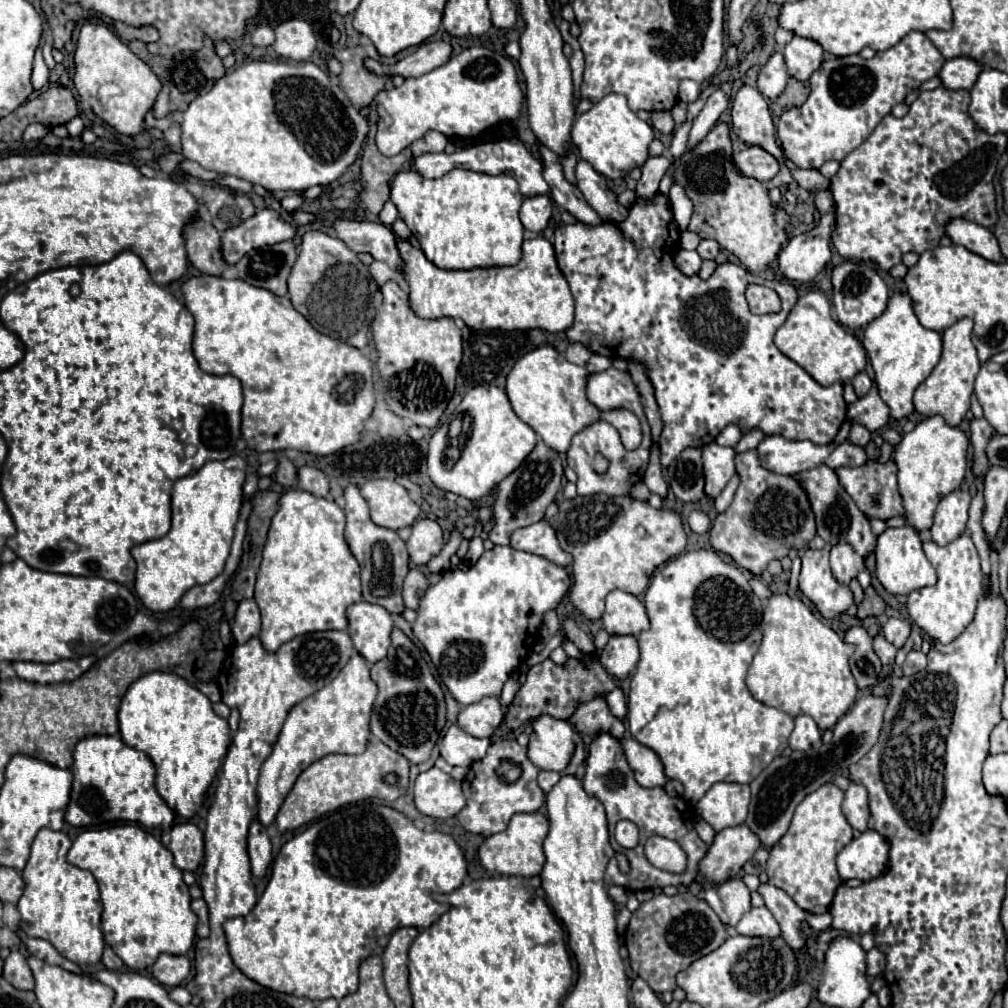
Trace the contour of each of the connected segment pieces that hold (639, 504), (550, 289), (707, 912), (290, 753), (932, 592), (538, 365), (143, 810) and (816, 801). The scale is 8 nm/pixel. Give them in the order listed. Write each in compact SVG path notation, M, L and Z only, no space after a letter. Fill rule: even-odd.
M563 497L551 525L557 531L561 547L573 555L571 603L593 621L603 615L605 597L613 589L641 595L647 589L653 571L661 563L683 553L687 545L681 513L665 507L653 509L647 501L631 497Z
M545 237L523 243L523 257L513 267L487 267L471 271L445 271L427 261L425 253L409 241L397 239L403 259L403 279L409 285L409 305L423 319L461 317L471 329L545 329L565 331L573 325L573 295L561 275L553 245Z
M689 891L677 893L675 897L657 895L655 899L643 903L639 911L635 911L625 933L631 969L659 995L665 991L675 991L675 973L683 971L689 963L701 959L703 955L715 951L725 939L727 931L717 913L703 899Z
M353 653L349 663L329 685L319 689L315 695L303 699L289 711L283 729L279 733L279 739L273 747L273 753L261 765L259 787L257 787L257 795L259 795L257 821L261 821L263 825L271 825L275 821L275 815L283 799L291 791L295 779L313 761L331 753L353 755L365 751L371 739L369 721L371 721L371 709L375 697L377 697L377 683L371 679L369 663L359 653Z
M963 533L953 543L939 547L937 543L925 539L923 541L925 555L929 563L935 567L939 581L933 587L917 589L909 595L907 611L911 619L935 641L951 643L957 635L965 631L965 627L973 621L977 601L983 593L983 573L979 567L979 553L971 541L969 533Z
M539 347L527 355L523 355L507 377L507 395L513 405L513 411L527 425L535 429L535 433L545 441L545 445L553 447L557 453L567 453L571 445L571 437L581 433L595 421L601 421L605 411L593 407L585 397L585 383L589 371L585 367L577 367L561 357L553 347Z
M93 735L81 739L75 747L75 761L71 767L73 773L73 789L71 801L67 807L67 823L75 827L109 827L109 823L137 823L147 829L167 829L173 825L175 813L167 807L167 803L157 795L155 789L155 765L151 759L129 745L125 745L119 737L113 735Z
M825 783L817 791L809 793L797 805L787 833L769 851L769 883L783 889L801 909L811 913L825 913L833 901L837 887L841 885L835 857L853 839L853 829L841 811L841 801L843 791L833 783Z

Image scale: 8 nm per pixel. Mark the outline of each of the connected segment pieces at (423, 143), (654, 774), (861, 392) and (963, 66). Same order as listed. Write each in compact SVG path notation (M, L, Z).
M429 131L425 137L417 139L417 141L411 145L411 151L413 151L415 157L417 157L417 155L423 155L423 153L429 153L429 151L437 153L437 151L443 151L448 142L448 137L441 135L439 131Z
M635 737L621 739L621 747L625 751L629 767L635 773L637 783L641 783L643 787L663 787L667 783L663 763L653 749L641 745Z
M865 371L859 373L859 375L853 379L853 389L855 389L855 395L857 395L857 397L865 397L865 395L869 393L871 385L873 385L873 381L869 379L869 375L867 375Z
M957 57L947 59L937 77L945 89L969 89L973 87L973 79L977 79L977 71L981 69L983 67L979 63L973 63L973 59Z

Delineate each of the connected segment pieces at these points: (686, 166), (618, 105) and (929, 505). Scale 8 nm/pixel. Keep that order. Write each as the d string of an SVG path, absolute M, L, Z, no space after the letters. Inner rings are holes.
M715 125L697 147L685 151L675 171L675 181L687 189L687 195L695 205L689 231L695 231L701 239L717 241L721 247L737 255L751 273L761 273L777 259L787 241L785 227L789 215L785 209L773 207L769 193L761 183L739 175L733 167L731 153L727 125Z
M609 93L587 113L575 119L571 135L581 159L589 161L597 173L609 179L619 179L625 177L633 167L641 167L645 163L649 157L649 145L655 139L655 129L627 107L627 99L623 95Z
M933 415L923 419L909 431L903 441L895 447L895 463L899 467L899 491L903 497L905 517L909 525L917 531L925 531L933 523L933 513L941 497L955 491L967 471L967 447L969 437L959 429L945 423L941 415Z

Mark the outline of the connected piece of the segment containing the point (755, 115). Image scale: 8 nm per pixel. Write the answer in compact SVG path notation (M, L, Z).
M741 87L733 97L731 127L743 143L765 149L781 165L785 165L785 155L777 145L773 115L767 107L767 101L755 87Z

